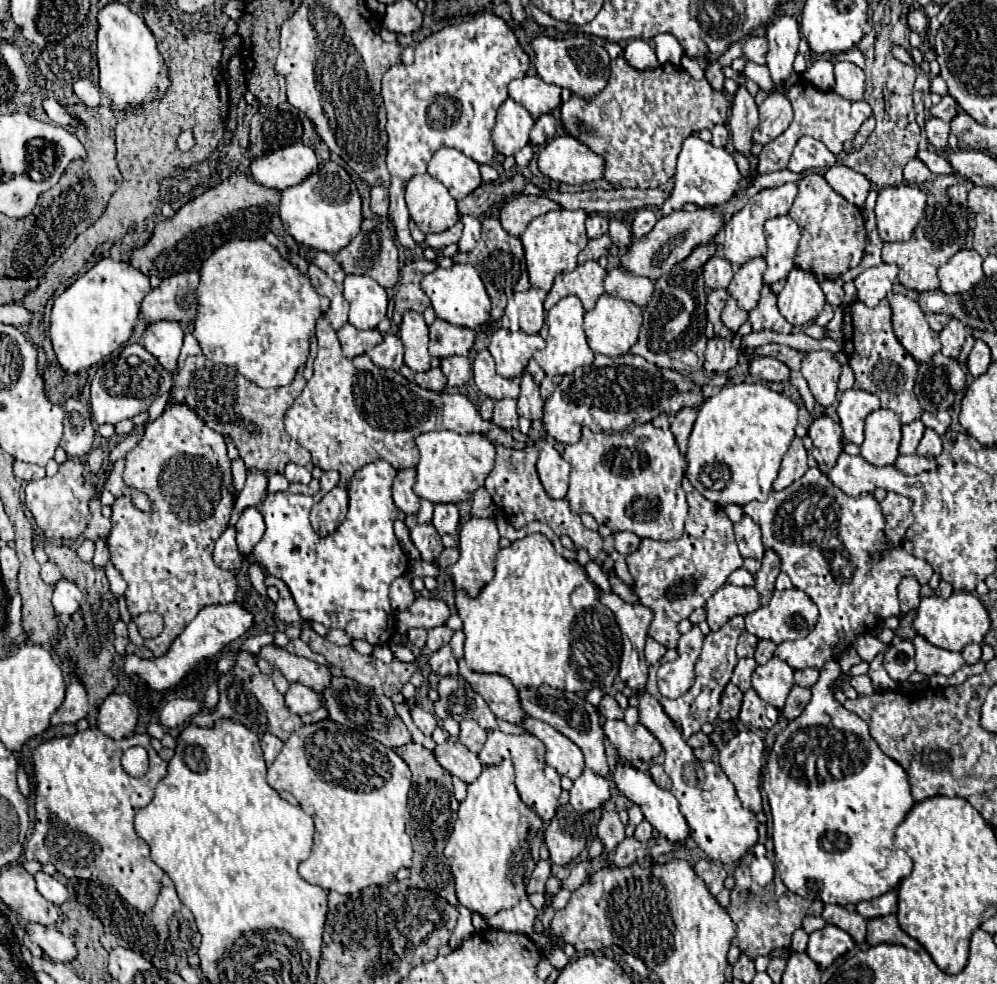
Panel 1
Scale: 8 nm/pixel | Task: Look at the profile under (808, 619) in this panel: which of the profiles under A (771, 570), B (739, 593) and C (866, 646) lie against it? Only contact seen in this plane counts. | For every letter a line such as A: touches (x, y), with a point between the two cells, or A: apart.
A: touches (769, 600)
B: touches (752, 611)
C: apart

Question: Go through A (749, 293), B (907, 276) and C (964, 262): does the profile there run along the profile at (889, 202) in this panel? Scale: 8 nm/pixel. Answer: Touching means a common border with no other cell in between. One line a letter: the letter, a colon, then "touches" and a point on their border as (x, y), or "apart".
A: apart
B: touches (912, 233)
C: apart

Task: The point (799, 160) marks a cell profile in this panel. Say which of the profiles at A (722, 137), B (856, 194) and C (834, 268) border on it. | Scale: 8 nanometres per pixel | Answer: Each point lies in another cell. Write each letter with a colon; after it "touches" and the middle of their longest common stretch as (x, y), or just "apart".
A: apart
B: touches (830, 166)
C: touches (814, 169)

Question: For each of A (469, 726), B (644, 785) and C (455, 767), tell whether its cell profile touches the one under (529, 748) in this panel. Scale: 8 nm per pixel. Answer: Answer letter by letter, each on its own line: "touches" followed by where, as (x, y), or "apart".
A: touches (484, 742)
B: apart
C: touches (479, 760)

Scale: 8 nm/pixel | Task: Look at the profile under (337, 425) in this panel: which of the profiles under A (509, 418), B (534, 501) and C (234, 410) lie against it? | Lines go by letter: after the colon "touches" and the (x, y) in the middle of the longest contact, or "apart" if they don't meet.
A: touches (498, 425)
B: touches (510, 447)
C: touches (286, 429)

